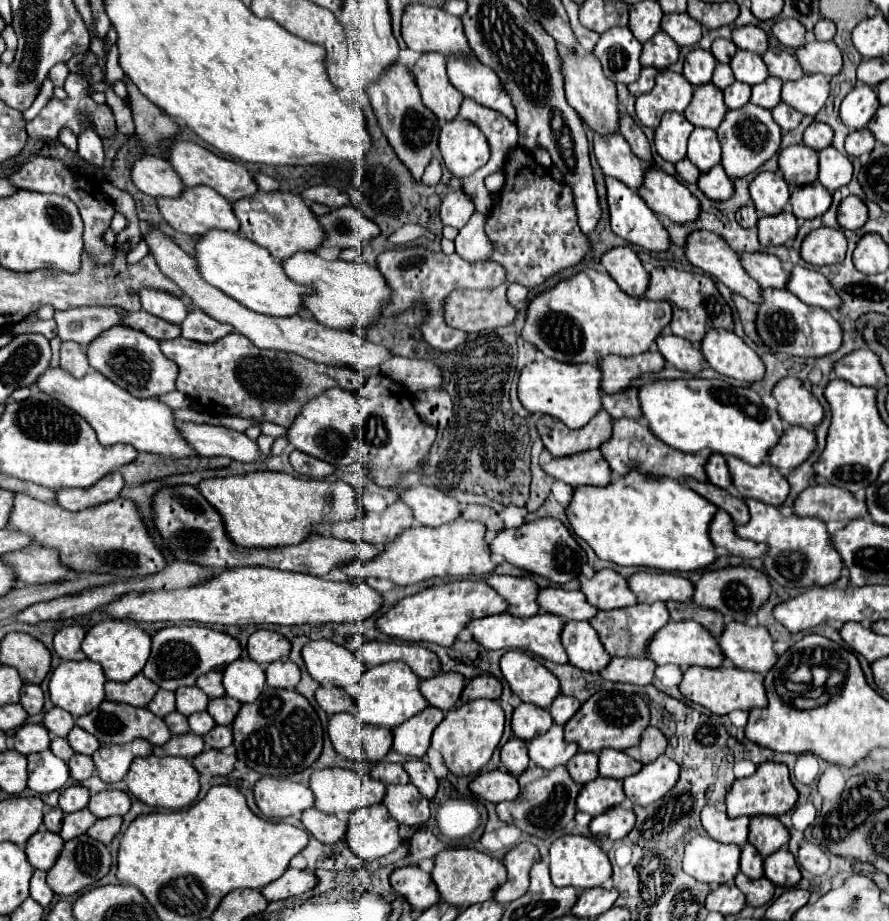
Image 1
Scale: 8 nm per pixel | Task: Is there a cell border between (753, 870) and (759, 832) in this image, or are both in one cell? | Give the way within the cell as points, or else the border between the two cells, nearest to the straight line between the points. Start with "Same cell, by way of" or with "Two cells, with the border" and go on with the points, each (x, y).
Two cells, with the border (747, 843), (751, 843), (752, 845), (754, 845), (754, 847), (756, 847), (756, 849), (758, 850), (758, 853), (760, 853), (760, 855), (764, 858)

